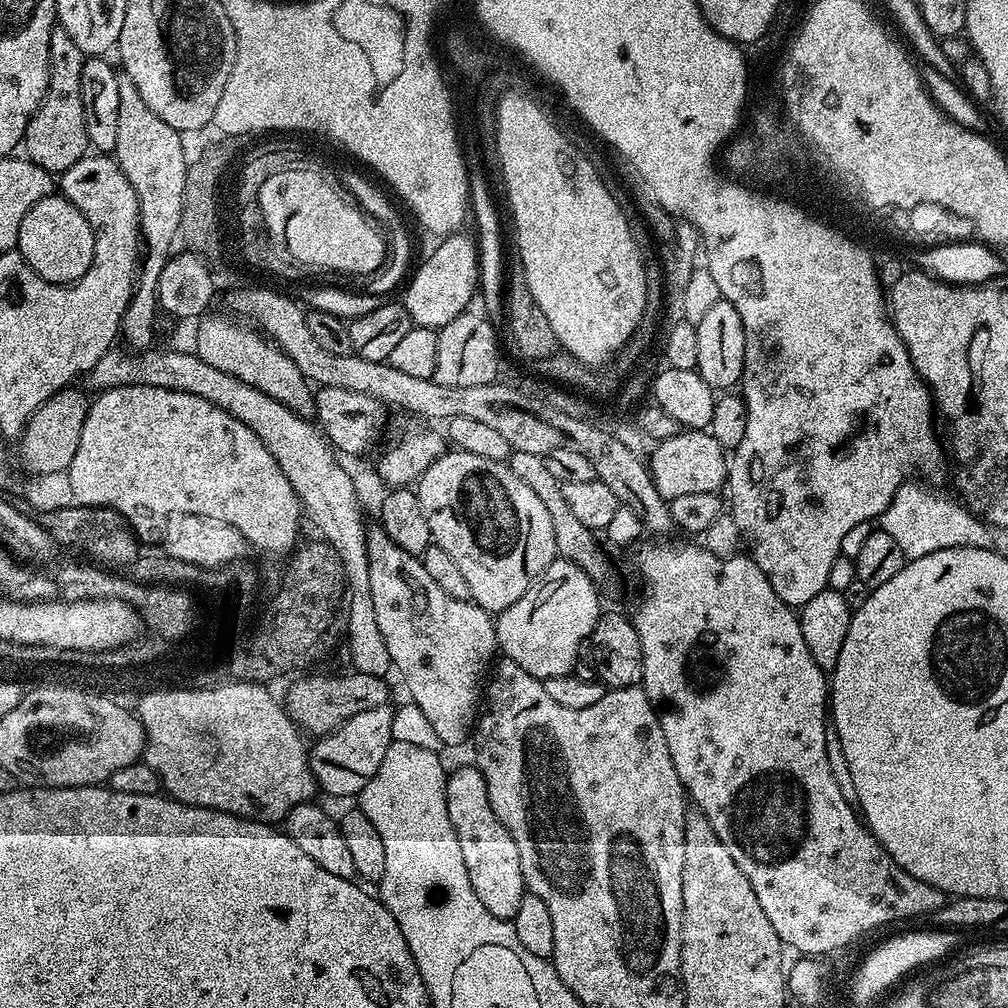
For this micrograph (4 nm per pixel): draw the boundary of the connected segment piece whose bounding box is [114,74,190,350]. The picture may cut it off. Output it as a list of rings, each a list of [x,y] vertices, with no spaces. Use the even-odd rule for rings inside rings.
[[[118,75],[118,142],[114,159],[122,174],[126,174],[138,198],[140,235],[146,249],[136,274],[136,287],[132,290],[132,297],[120,323],[120,336],[132,350],[147,350],[154,344],[152,335],[156,332],[158,317],[156,287],[158,278],[162,278],[162,266],[166,266],[173,251],[172,243],[175,245],[178,240],[176,231],[180,224],[190,163],[190,156],[184,153],[184,140],[181,132],[162,122],[162,118],[158,118],[158,114],[146,106],[142,94],[138,94],[128,76]]]

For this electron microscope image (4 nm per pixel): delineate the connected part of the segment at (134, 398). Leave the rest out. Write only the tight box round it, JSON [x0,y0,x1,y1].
[67,384,302,557]

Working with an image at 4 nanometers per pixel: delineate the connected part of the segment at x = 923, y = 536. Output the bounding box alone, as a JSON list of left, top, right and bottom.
[878,480,993,560]

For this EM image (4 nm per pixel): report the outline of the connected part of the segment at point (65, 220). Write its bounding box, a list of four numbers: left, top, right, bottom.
[16,194,94,285]

